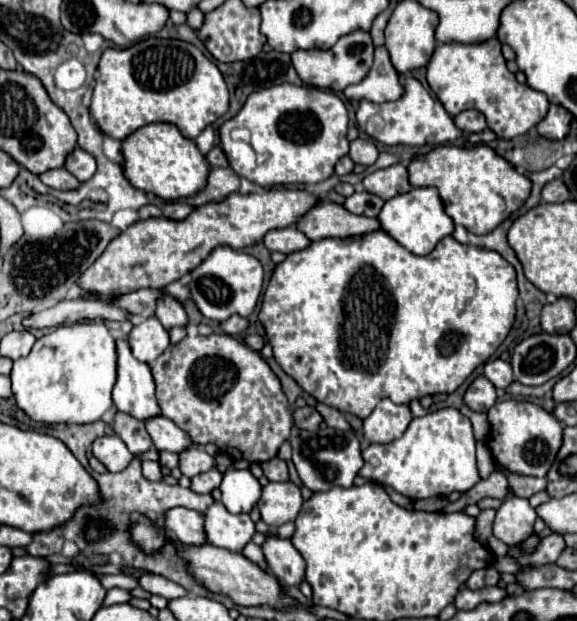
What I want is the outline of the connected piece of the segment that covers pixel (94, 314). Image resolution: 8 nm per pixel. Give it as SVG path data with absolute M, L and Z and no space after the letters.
M61 300L51 308L29 314L23 318L23 326L31 328L53 328L61 324L91 322L91 320L125 320L129 314L117 306L101 300Z

